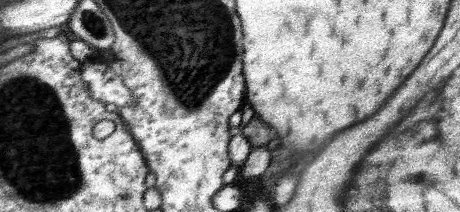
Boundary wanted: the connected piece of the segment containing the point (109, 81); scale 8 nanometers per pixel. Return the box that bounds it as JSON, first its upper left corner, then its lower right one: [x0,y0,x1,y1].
[80,58,134,108]

